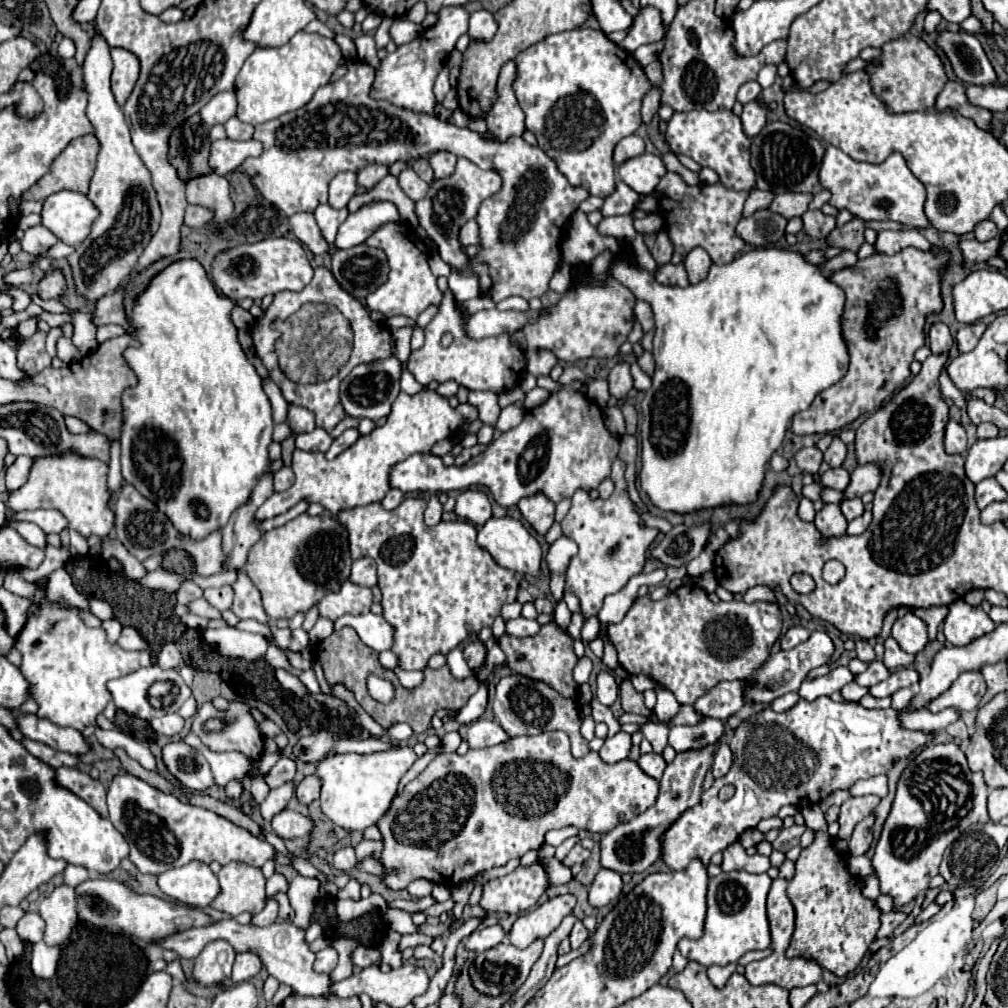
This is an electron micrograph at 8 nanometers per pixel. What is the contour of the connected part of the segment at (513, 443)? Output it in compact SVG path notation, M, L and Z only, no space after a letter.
M574 380L562 386L558 392L552 392L542 406L528 410L524 414L524 420L516 428L504 432L498 440L494 440L491 450L482 452L482 458L478 456L462 466L446 468L440 456L434 456L430 452L412 454L410 458L392 466L390 488L398 488L406 494L406 492L418 492L418 490L420 492L424 490L450 492L450 490L462 490L474 484L482 484L482 486L488 486L494 500L504 508L534 494L544 494L548 500L558 504L562 498L572 498L576 490L586 490L586 492L596 490L600 482L610 476L610 466L616 460L616 456L618 456L618 438L614 438L606 430L604 420L602 420L602 410L598 408L598 404L586 398L586 394L582 392L582 382Z

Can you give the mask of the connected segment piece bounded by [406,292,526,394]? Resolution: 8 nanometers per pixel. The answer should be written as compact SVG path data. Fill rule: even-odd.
M446 292L444 300L440 302L438 314L424 328L424 336L426 336L424 346L410 354L406 368L416 376L416 380L422 386L428 386L432 380L438 380L438 382L456 380L458 384L466 386L468 390L492 390L496 394L508 392L514 386L518 386L524 376L524 370L526 370L524 352L510 342L508 334L482 338L482 340L470 340L462 332L462 316L464 314L458 310L452 294ZM446 332L450 332L454 336L454 342L444 348L440 344L440 340Z

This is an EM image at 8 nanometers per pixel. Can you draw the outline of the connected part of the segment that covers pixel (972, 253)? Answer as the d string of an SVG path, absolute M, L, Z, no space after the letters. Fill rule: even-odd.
M994 238L988 242L978 242L978 240L960 240L958 242L958 248L966 262L984 262L990 256L996 256L1000 246L1002 246L1000 238Z

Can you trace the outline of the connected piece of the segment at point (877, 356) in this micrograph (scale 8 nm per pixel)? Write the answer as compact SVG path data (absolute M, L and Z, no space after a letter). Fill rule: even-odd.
M910 246L894 256L876 254L858 260L856 266L838 270L830 276L846 294L842 328L848 342L850 368L842 380L822 390L810 408L792 418L794 434L826 434L840 430L858 416L874 412L906 382L914 352L926 342L926 316L942 310L938 272L946 258L944 252L938 254L934 248L922 252Z

